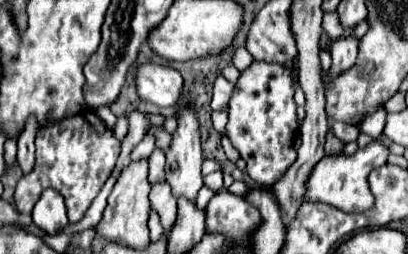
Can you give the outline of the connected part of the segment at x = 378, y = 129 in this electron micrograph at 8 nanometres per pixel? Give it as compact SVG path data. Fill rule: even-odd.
M376 110L376 114L370 114L362 124L360 124L360 132L368 134L370 138L380 138L386 126L386 110Z

